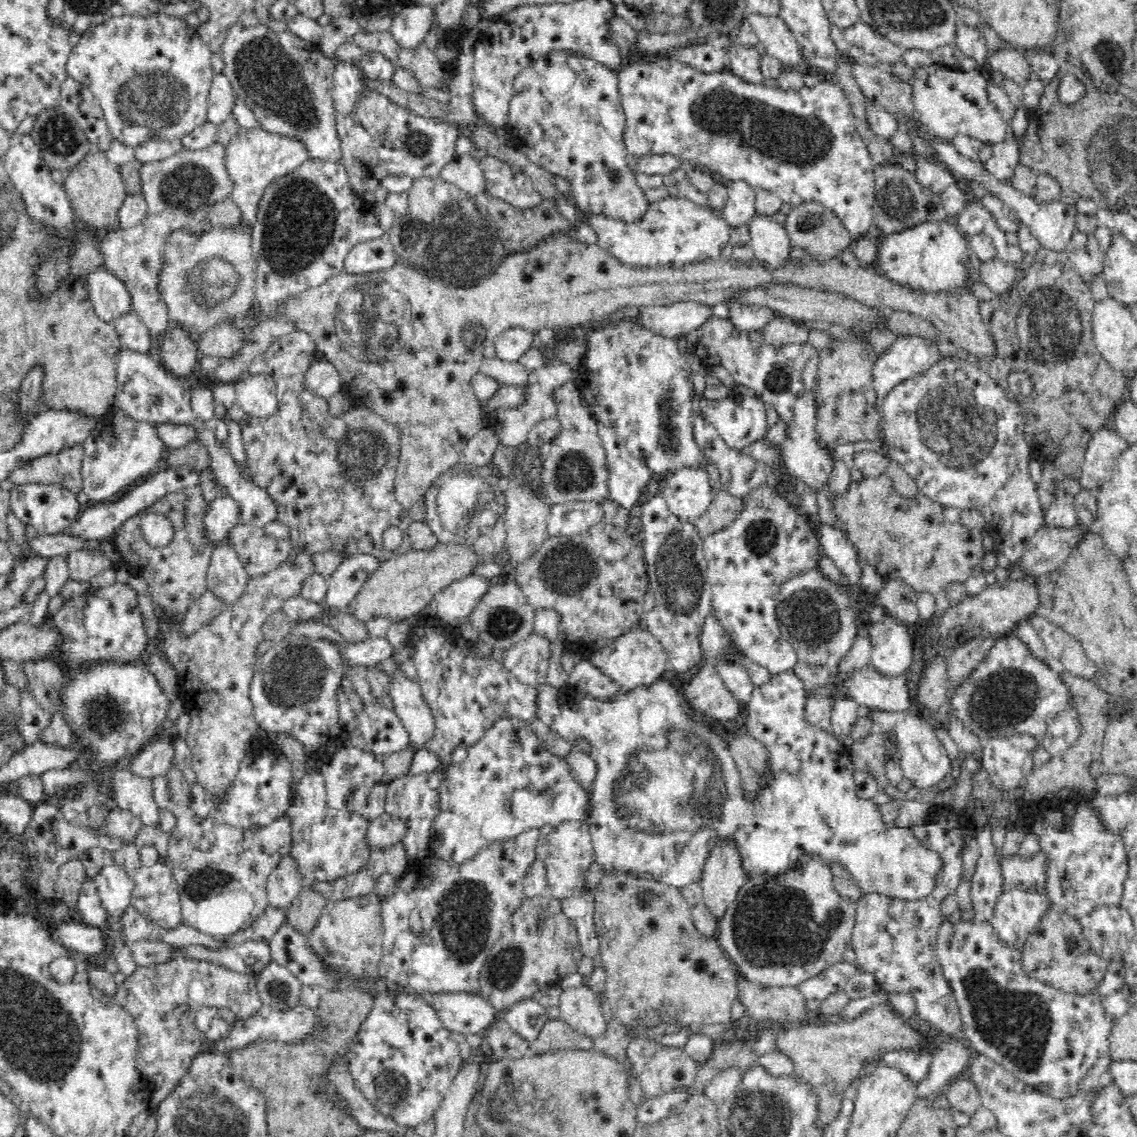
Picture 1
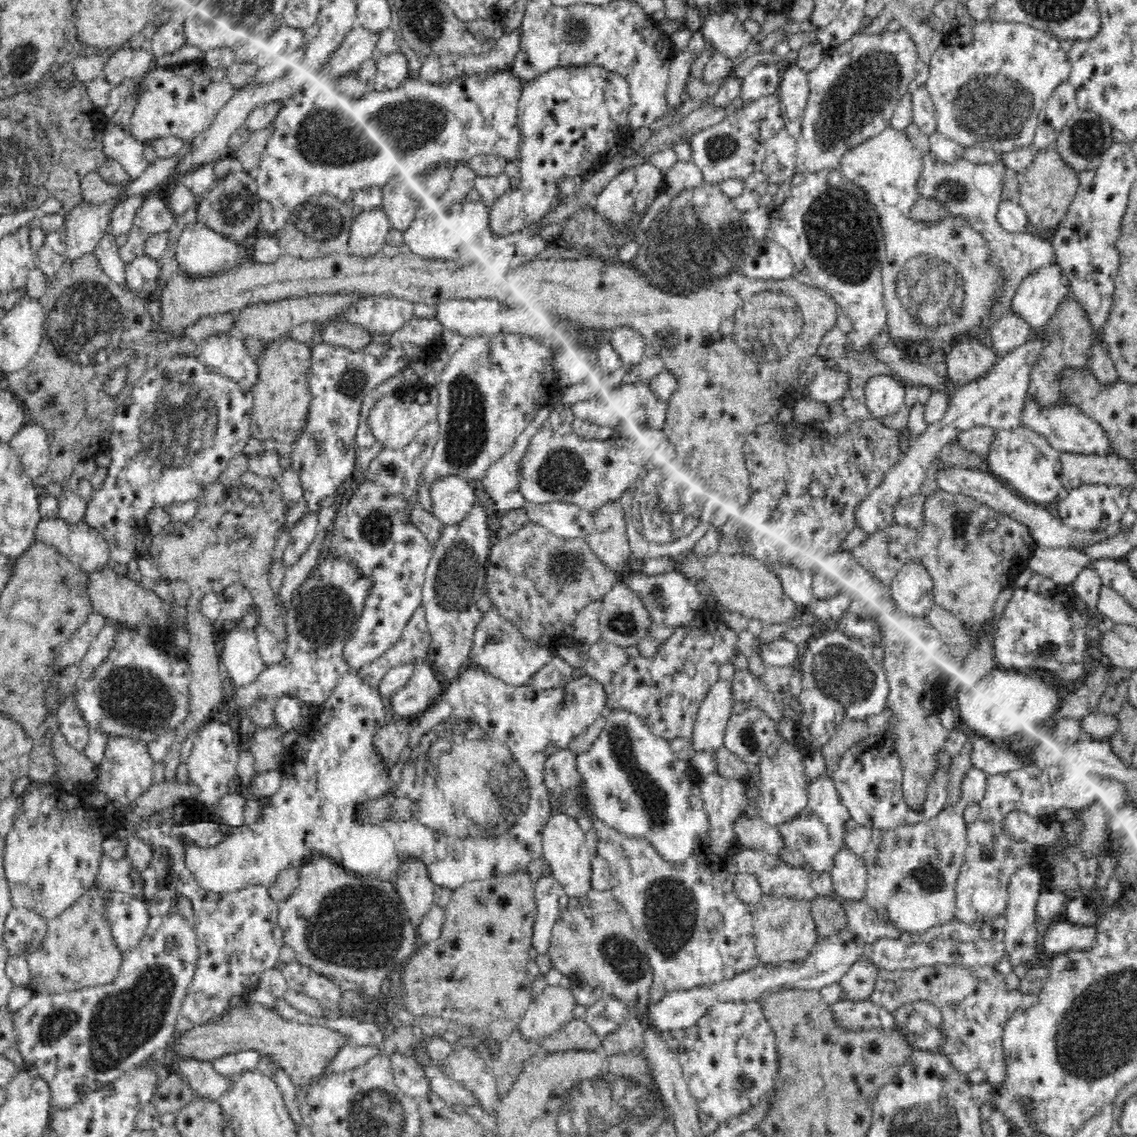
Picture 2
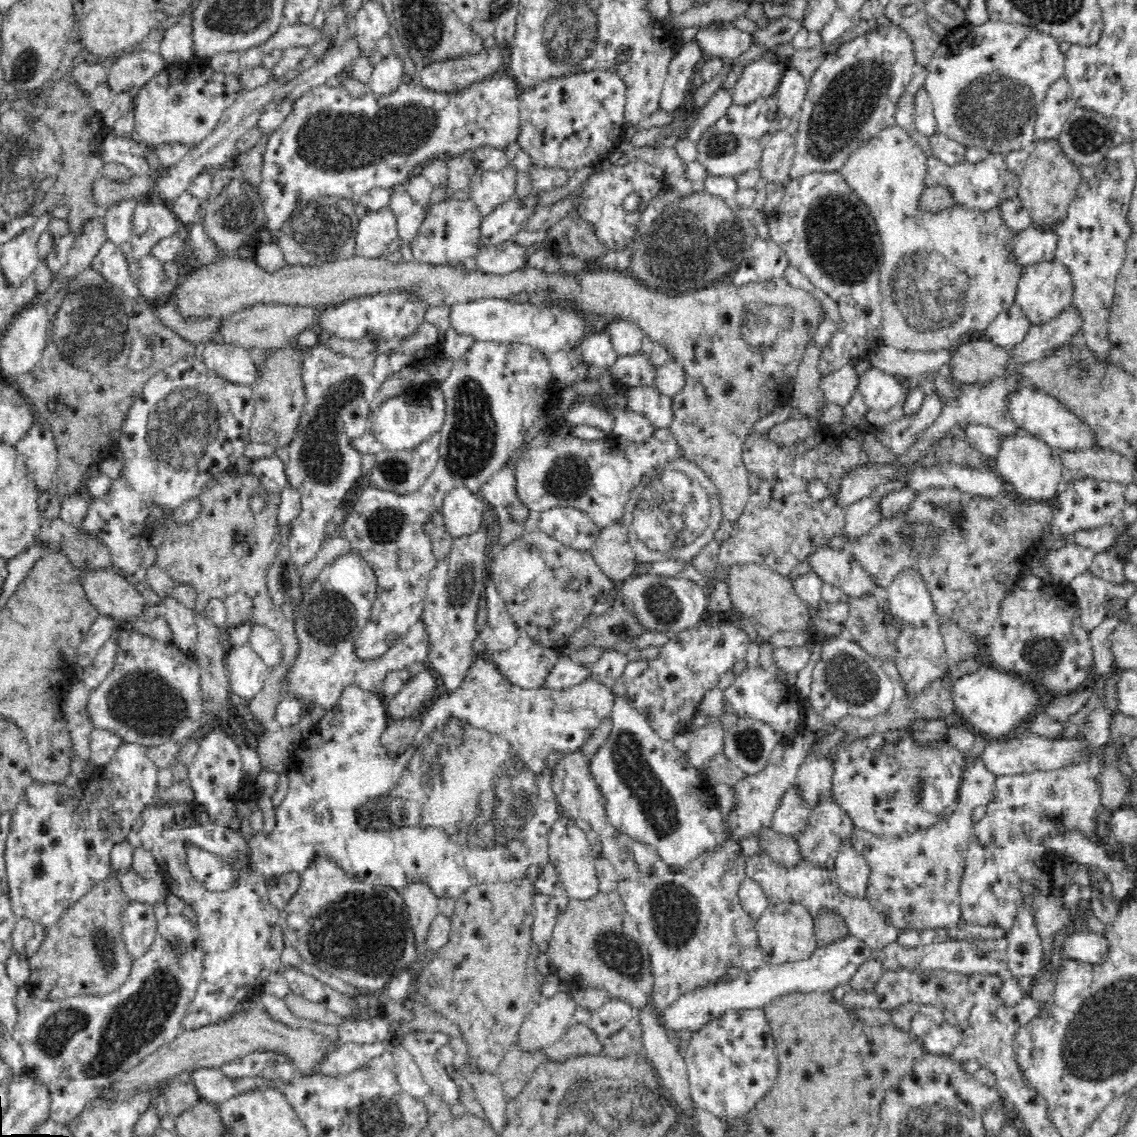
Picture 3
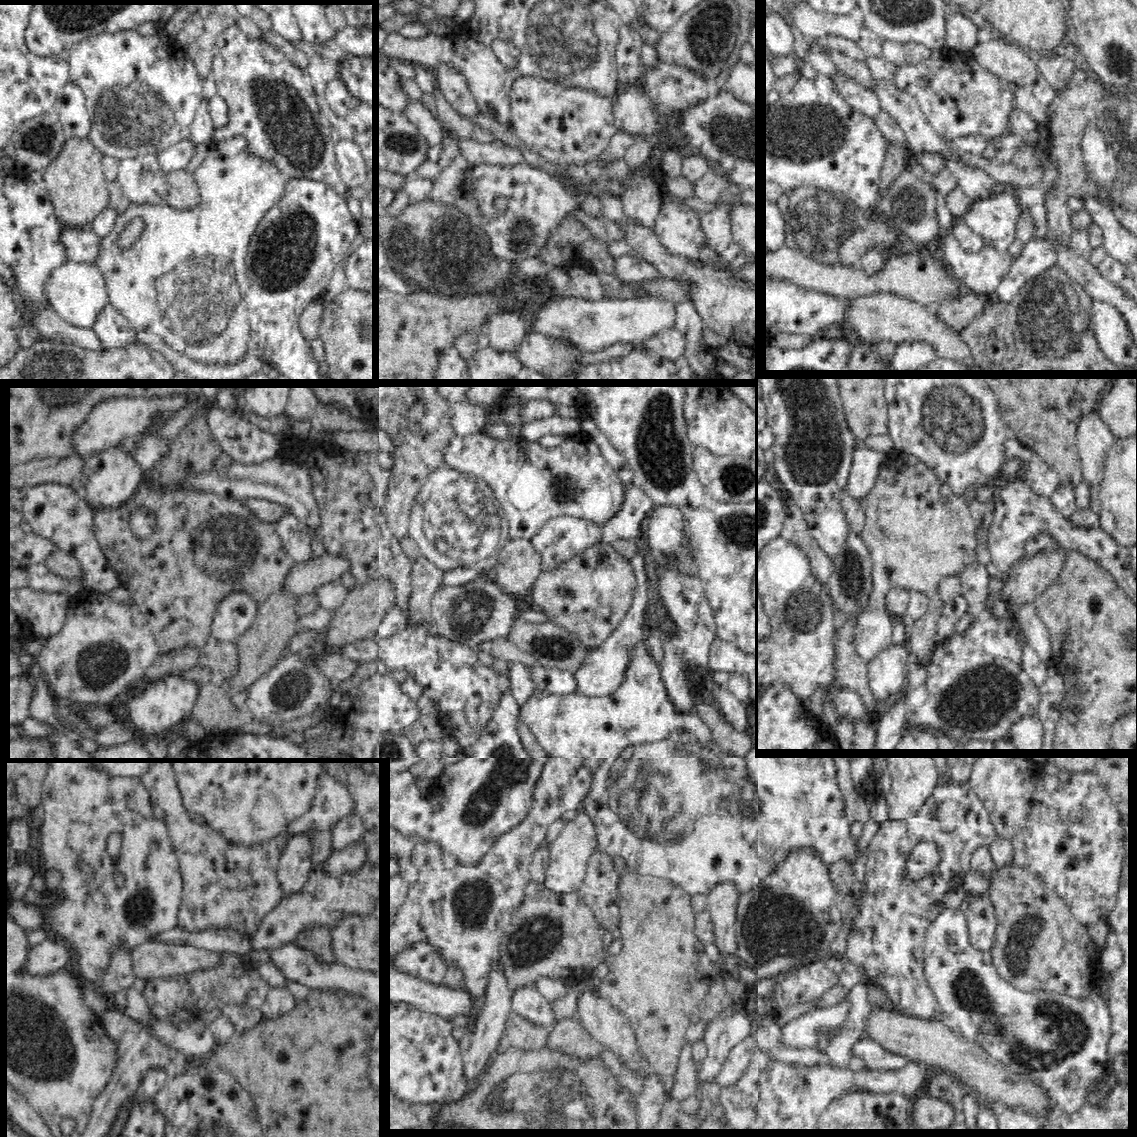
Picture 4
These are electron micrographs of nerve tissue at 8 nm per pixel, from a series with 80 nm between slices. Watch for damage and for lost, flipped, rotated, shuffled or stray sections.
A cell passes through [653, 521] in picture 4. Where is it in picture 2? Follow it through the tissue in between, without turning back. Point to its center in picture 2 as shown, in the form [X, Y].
[451, 497]

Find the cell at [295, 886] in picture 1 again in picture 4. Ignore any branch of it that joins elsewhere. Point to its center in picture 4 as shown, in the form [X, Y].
[297, 865]

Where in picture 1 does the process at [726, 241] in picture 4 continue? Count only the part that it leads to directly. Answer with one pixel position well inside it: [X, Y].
[741, 207]

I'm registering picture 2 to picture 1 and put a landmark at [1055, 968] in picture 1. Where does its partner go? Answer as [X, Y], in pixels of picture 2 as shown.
[78, 965]

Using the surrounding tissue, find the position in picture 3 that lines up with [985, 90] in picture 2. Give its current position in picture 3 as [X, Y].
[982, 87]

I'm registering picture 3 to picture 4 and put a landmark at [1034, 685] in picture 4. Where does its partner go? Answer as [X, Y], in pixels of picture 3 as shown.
[101, 694]

